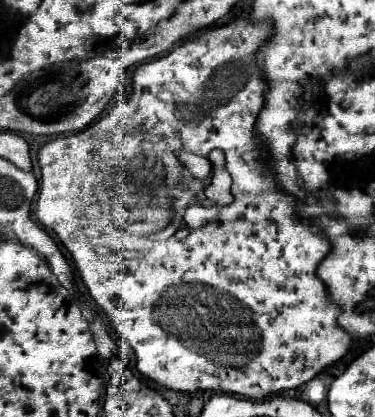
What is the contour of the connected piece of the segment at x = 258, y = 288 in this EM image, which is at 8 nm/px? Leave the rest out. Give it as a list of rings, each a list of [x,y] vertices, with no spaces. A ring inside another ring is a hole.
[[[234,19],[234,23],[230,23],[226,27],[208,29],[206,33],[200,33],[194,39],[188,39],[188,41],[180,43],[168,55],[152,59],[150,63],[142,63],[134,71],[134,77],[132,77],[132,89],[134,91],[132,91],[130,99],[126,103],[114,107],[106,117],[102,117],[94,125],[90,125],[84,131],[74,133],[74,135],[66,135],[66,137],[58,137],[59,135],[44,136],[30,144],[32,172],[39,183],[41,181],[40,169],[42,169],[40,193],[36,194],[31,201],[31,209],[34,211],[36,206],[36,217],[40,221],[36,225],[42,227],[48,235],[56,233],[57,238],[70,251],[74,265],[82,281],[86,283],[90,295],[94,297],[98,307],[102,307],[102,311],[112,319],[112,323],[114,323],[116,331],[122,335],[122,339],[134,349],[137,371],[142,373],[144,377],[168,387],[168,389],[188,391],[188,393],[196,393],[196,391],[230,393],[230,395],[240,395],[244,399],[262,401],[262,399],[266,399],[266,397],[270,397],[278,391],[294,389],[294,387],[310,381],[324,367],[328,367],[330,363],[334,363],[336,359],[346,355],[346,351],[350,349],[350,343],[352,343],[350,335],[336,325],[336,317],[340,315],[340,309],[332,301],[328,301],[328,291],[324,291],[324,283],[316,277],[316,265],[330,251],[330,245],[328,245],[326,237],[320,233],[320,229],[308,227],[302,221],[298,221],[298,217],[294,213],[294,197],[282,193],[276,181],[272,177],[266,177],[266,173],[262,169],[262,159],[266,155],[264,155],[264,151],[260,151],[260,141],[256,137],[254,123],[256,123],[256,117],[258,117],[258,113],[264,105],[266,83],[264,83],[264,77],[258,69],[256,53],[260,49],[260,43],[264,43],[270,37],[268,29],[270,27],[266,23],[252,23],[250,19]],[[178,141],[182,143],[184,149],[192,151],[194,155],[208,157],[208,153],[212,149],[222,149],[224,151],[224,155],[226,155],[224,169],[232,177],[230,193],[232,193],[234,201],[230,205],[222,207],[218,221],[208,223],[206,227],[200,227],[200,229],[192,229],[184,239],[176,239],[174,235],[170,239],[162,239],[162,241],[160,239],[148,239],[148,237],[136,237],[136,235],[132,235],[130,225],[136,225],[136,223],[170,223],[171,221],[171,218],[166,218],[161,214],[159,203],[148,203],[152,199],[152,193],[158,191],[164,185],[164,177],[166,177],[164,173],[166,173],[166,167],[170,163],[174,163],[174,159],[176,159],[174,145],[178,145]],[[262,355],[270,355],[270,363],[268,363],[270,369],[268,371],[264,369],[264,363],[258,363],[260,361],[258,357],[262,357]]]

